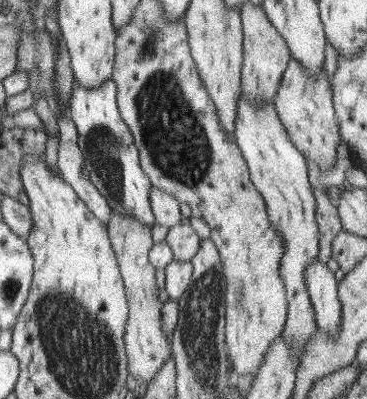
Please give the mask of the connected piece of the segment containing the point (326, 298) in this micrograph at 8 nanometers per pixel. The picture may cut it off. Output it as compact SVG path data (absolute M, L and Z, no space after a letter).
M317 259L305 267L305 284L314 307L317 330L337 338L341 329L341 302L335 273Z

